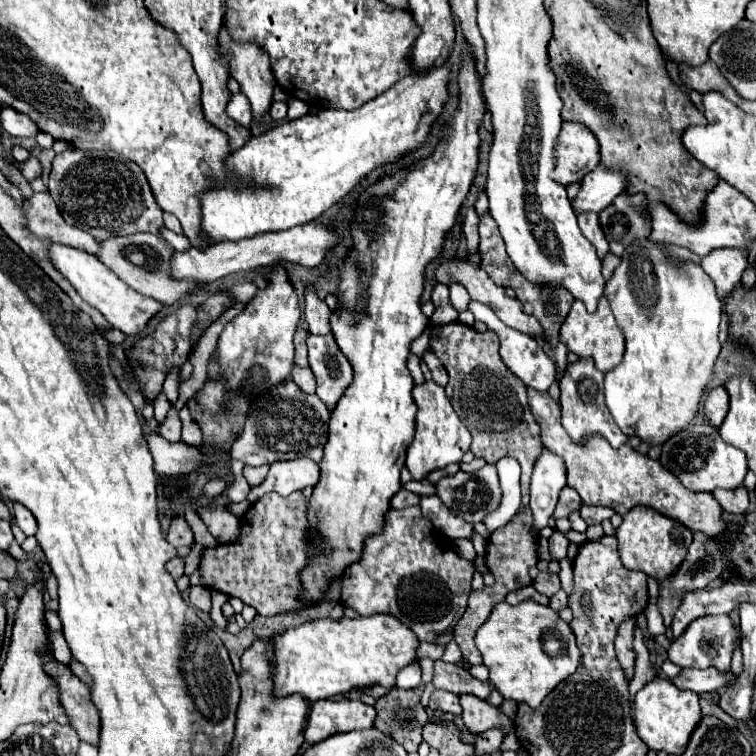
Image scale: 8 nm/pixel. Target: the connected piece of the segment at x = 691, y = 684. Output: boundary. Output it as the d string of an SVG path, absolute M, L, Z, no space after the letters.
M685 668L679 672L679 676L671 678L671 682L679 690L691 690L695 694L705 694L705 692L715 692L721 690L721 686L731 680L733 674L719 674L715 668L709 670L699 670L699 668Z

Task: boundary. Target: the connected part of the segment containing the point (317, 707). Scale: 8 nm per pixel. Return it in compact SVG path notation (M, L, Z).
M359 700L313 704L305 730L305 740L309 744L315 744L331 734L371 728L375 716L375 708Z

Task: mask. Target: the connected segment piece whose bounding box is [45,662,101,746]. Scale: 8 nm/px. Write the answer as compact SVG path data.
M49 662L45 670L51 672L51 676L59 686L61 704L69 716L69 724L75 728L75 732L83 742L97 746L101 720L99 720L99 710L91 700L89 688L67 666L59 662Z

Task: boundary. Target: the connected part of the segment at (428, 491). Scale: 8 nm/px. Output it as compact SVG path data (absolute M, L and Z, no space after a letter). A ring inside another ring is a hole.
M411 480L411 482L407 482L403 488L405 488L405 490L413 490L413 492L419 494L419 496L431 496L431 494L435 494L435 484L431 484L429 480L421 480L421 482Z

